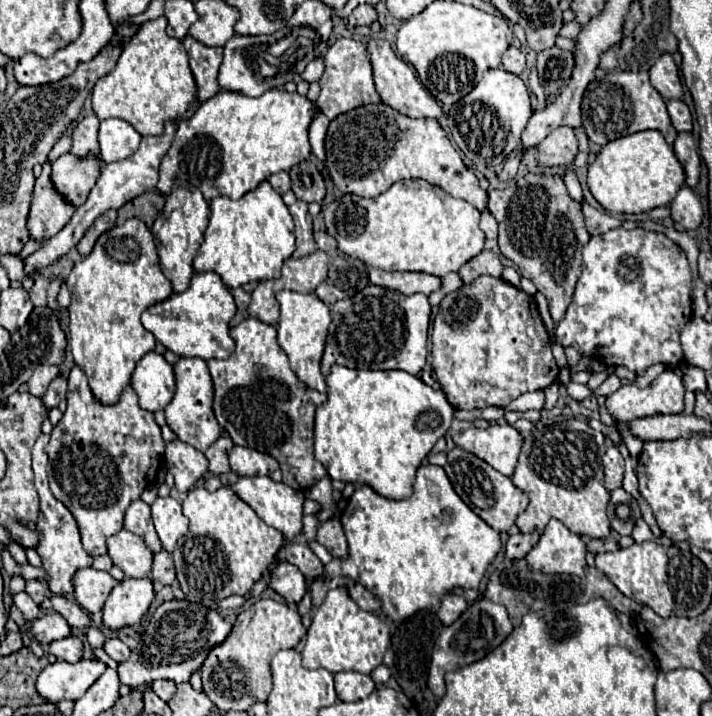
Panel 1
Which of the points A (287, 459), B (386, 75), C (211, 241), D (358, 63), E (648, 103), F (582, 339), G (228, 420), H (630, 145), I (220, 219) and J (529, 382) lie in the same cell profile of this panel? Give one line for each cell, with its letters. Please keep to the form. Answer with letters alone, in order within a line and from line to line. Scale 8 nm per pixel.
A G
B
C I
D
E
F
H
J

